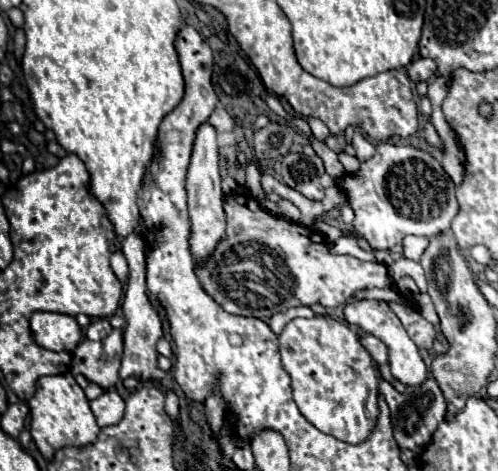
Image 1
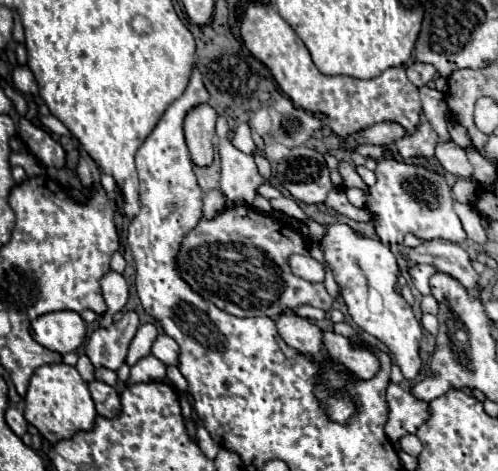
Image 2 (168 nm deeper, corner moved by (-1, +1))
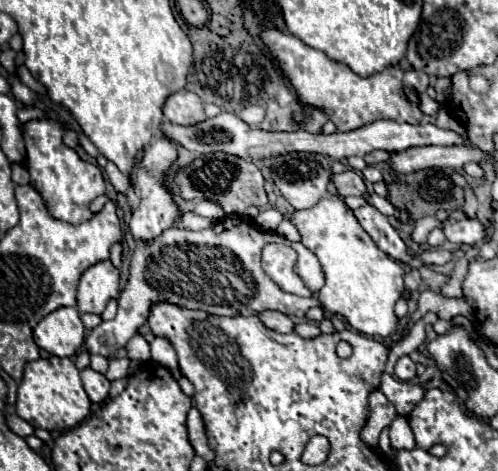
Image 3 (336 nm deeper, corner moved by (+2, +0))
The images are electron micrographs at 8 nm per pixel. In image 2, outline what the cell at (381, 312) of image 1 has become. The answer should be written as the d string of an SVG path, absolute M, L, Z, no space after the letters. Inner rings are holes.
M345 224L327 226L327 234L321 242L321 248L325 260L333 268L335 280L341 288L341 296L349 308L351 318L367 334L379 338L393 354L393 360L401 368L403 376L413 380L421 370L419 344L423 334L421 334L421 324L417 322L411 306L395 290L399 268L391 250L383 246L379 240L369 240L355 234Z

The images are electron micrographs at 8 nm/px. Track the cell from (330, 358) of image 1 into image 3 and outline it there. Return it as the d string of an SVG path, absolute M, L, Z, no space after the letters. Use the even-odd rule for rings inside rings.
M266 309L258 317L260 317L260 321L266 327L270 327L274 331L280 331L280 333L292 333L294 331L294 323L284 313L280 313L280 311L268 311Z

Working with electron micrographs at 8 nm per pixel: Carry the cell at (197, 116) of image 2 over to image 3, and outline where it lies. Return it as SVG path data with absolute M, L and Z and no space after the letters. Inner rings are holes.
M186 89L168 95L162 111L168 121L178 123L178 125L192 125L206 119L202 99L196 93L190 93Z

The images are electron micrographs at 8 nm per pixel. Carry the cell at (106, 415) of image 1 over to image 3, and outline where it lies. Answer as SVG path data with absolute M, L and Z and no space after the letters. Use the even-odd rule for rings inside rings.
M86 367L80 371L80 379L82 379L82 385L92 403L102 403L108 397L110 381L102 373L94 371L92 367Z

